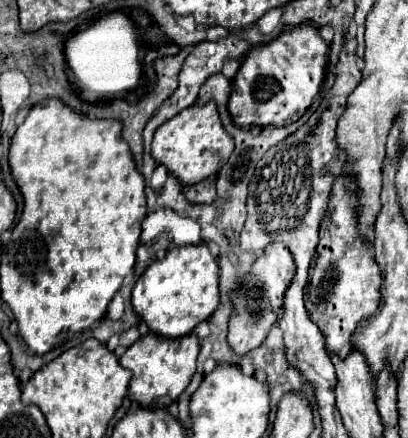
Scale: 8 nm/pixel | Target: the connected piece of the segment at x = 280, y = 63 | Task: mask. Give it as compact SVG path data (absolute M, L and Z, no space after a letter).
M300 25L284 31L268 45L254 47L242 59L240 69L234 79L234 89L228 101L228 111L234 125L252 127L252 125L274 125L284 127L298 121L312 99L318 95L324 81L328 45L322 41L320 33L312 25Z

